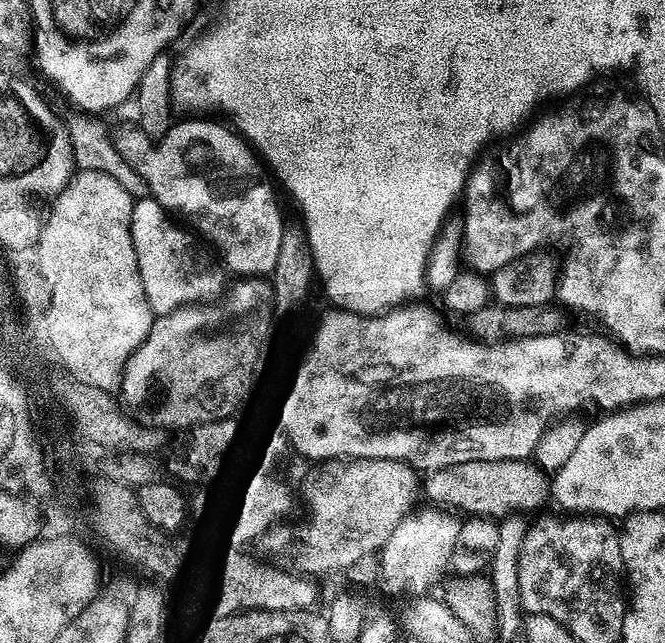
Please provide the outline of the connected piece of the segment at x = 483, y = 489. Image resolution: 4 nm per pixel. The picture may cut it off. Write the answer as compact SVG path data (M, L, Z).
M496 460L493 464L485 464L483 462L477 462L475 464L461 464L459 465L458 472L460 472L460 476L455 476L452 472L440 472L437 476L432 476L428 480L428 496L433 505L443 506L445 509L450 510L450 508L461 508L464 511L464 514L491 514L496 518L505 518L507 516L511 516L513 514L529 514L528 512L532 512L536 507L539 506L540 503L545 499L546 501L550 496L550 480L543 475L545 473L541 471L539 467L533 466L531 463L522 461L522 460Z

